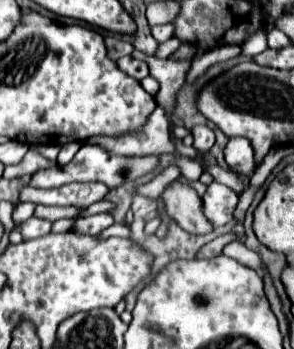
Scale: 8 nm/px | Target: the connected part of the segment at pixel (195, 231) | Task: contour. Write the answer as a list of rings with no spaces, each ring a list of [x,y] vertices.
[[[172,183],[162,193],[166,201],[166,211],[174,221],[192,235],[208,235],[214,231],[214,225],[204,217],[204,205],[198,193],[190,185]]]

